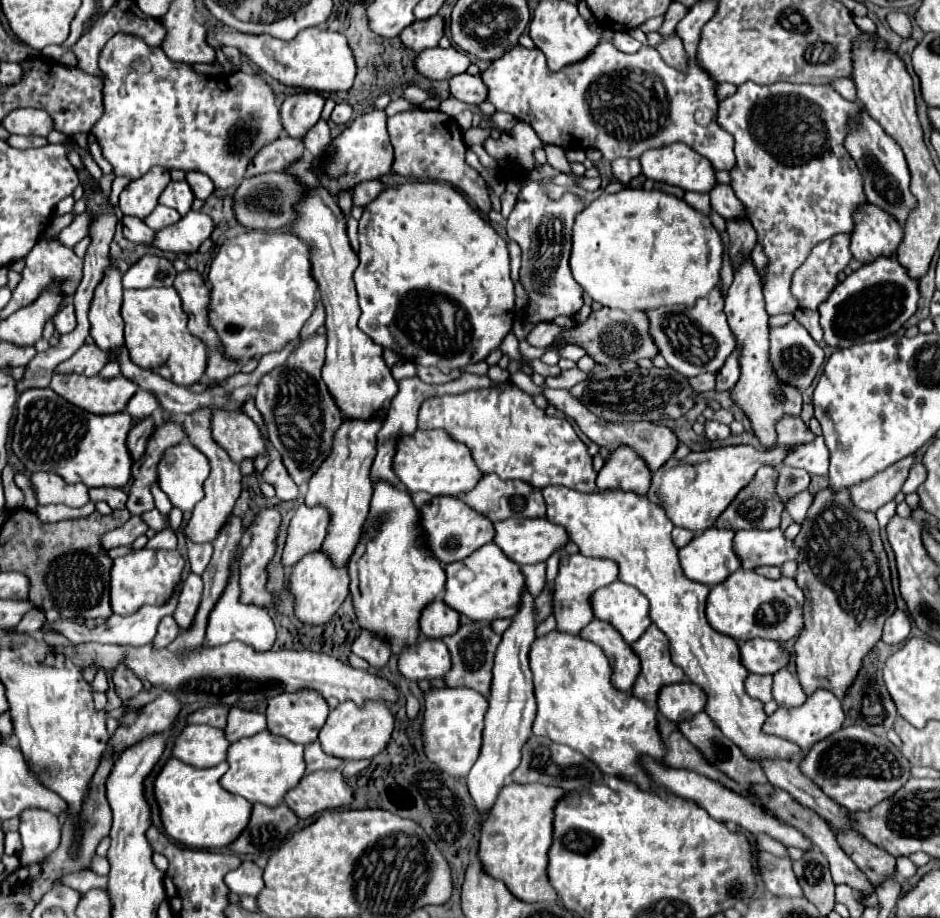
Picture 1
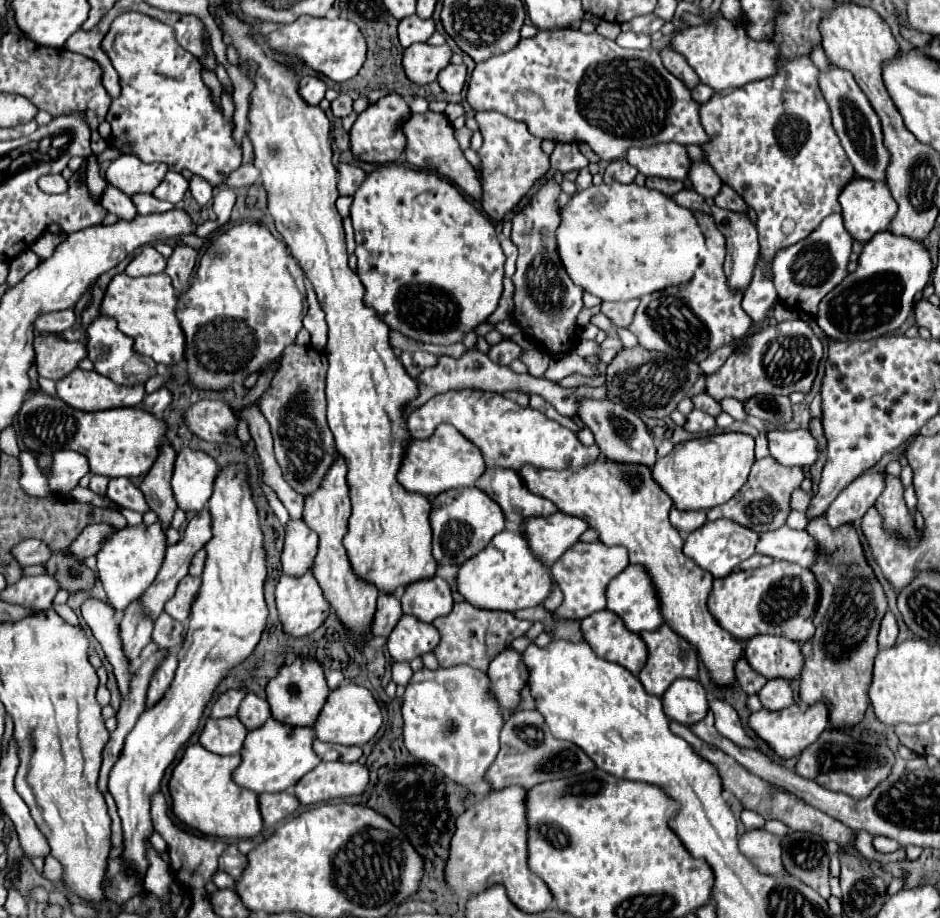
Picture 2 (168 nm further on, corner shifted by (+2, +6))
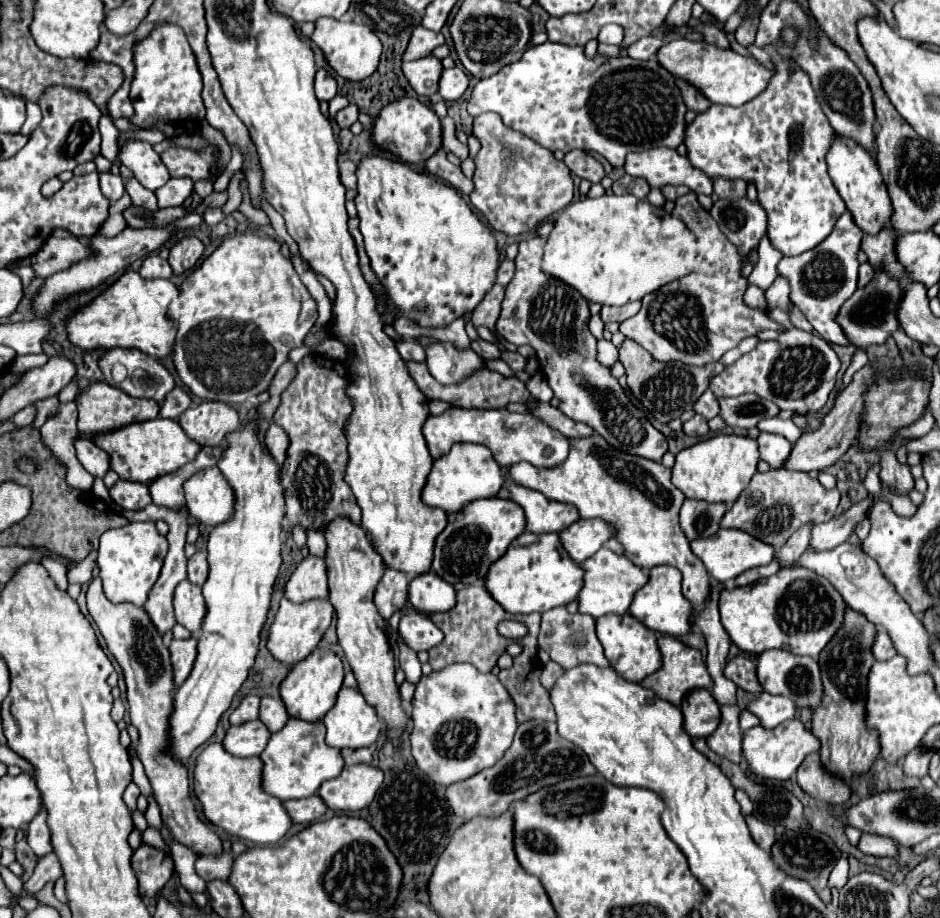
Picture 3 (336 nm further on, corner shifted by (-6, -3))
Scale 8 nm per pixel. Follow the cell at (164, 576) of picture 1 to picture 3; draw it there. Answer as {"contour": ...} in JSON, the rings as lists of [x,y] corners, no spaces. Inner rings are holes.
{"contour":[[[130,522],[102,534],[98,548],[98,570],[104,584],[104,594],[112,602],[132,602],[142,606],[150,588],[158,580],[164,556],[168,552],[166,538],[156,530],[154,522]]]}

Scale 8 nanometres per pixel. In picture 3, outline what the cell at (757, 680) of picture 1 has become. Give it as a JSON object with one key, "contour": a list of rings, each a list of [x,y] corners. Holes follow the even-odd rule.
{"contour":[[[736,656],[736,658],[728,660],[724,666],[724,676],[730,678],[736,686],[740,686],[746,692],[752,692],[752,694],[762,692],[758,678],[756,678],[756,664],[748,658]]]}

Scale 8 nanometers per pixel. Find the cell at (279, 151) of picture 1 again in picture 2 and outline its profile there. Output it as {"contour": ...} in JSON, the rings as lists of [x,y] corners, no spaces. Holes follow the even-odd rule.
{"contour":[[[250,161],[250,163],[240,165],[232,175],[228,175],[226,185],[232,187],[232,189],[236,189],[236,187],[248,187],[254,181],[258,181],[258,177],[260,177],[260,171],[254,167],[254,161]]]}

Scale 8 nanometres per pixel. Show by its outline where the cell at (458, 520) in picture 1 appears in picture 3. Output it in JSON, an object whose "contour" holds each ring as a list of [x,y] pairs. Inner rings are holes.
{"contour":[[[494,496],[470,502],[460,512],[448,514],[448,526],[436,538],[432,572],[436,572],[450,584],[474,584],[476,580],[484,580],[488,568],[500,556],[506,554],[510,542],[518,538],[524,532],[524,528],[524,510],[512,500],[502,500]]]}

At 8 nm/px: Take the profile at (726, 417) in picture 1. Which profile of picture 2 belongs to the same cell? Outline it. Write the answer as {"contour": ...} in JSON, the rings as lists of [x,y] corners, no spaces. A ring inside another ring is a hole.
{"contour":[[[706,393],[692,397],[692,401],[694,401],[694,407],[696,407],[696,409],[700,409],[700,411],[706,411],[706,413],[710,413],[712,417],[718,417],[718,415],[722,413],[722,407],[720,407],[720,403],[718,403],[718,401],[714,401],[712,397],[708,397]]]}

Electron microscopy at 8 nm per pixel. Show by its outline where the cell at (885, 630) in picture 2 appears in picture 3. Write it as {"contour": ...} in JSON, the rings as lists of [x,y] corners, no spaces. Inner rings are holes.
{"contour":[[[878,630],[876,632],[874,644],[872,644],[872,656],[876,660],[888,660],[888,658],[894,658],[896,656],[896,648],[894,648],[892,640],[888,638],[888,634],[884,630]]]}

